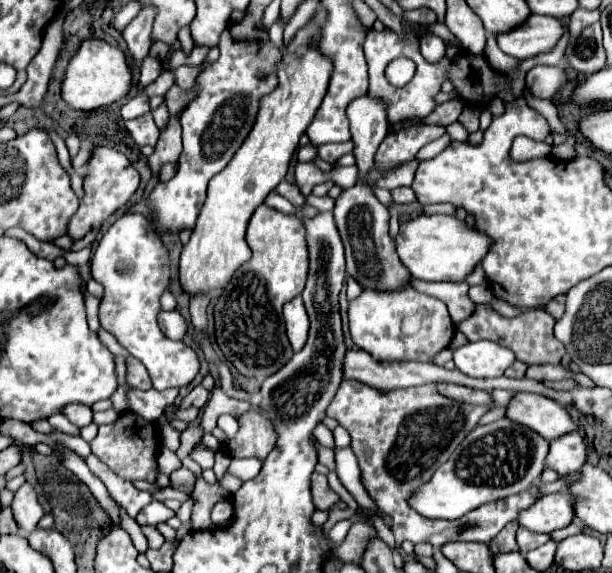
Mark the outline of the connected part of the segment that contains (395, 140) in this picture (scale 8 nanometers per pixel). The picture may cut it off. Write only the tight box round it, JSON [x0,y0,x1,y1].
[376,124,446,170]

